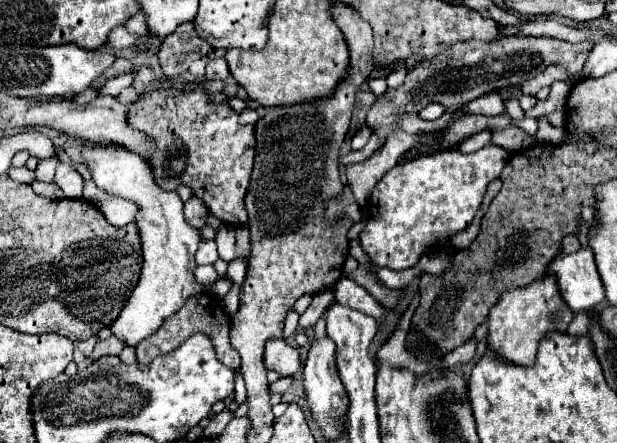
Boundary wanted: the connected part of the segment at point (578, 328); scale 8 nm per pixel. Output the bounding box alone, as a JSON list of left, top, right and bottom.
[567,313,589,335]

